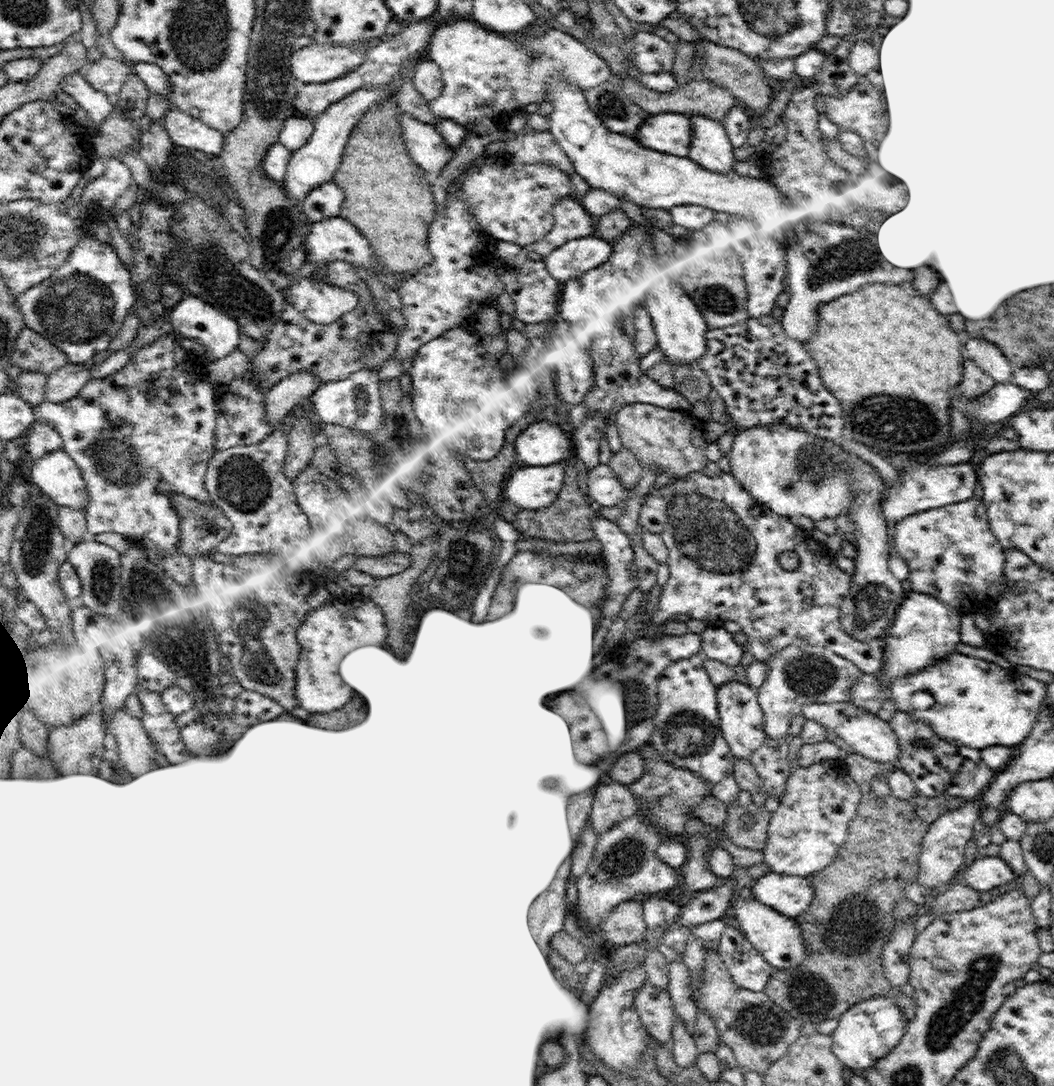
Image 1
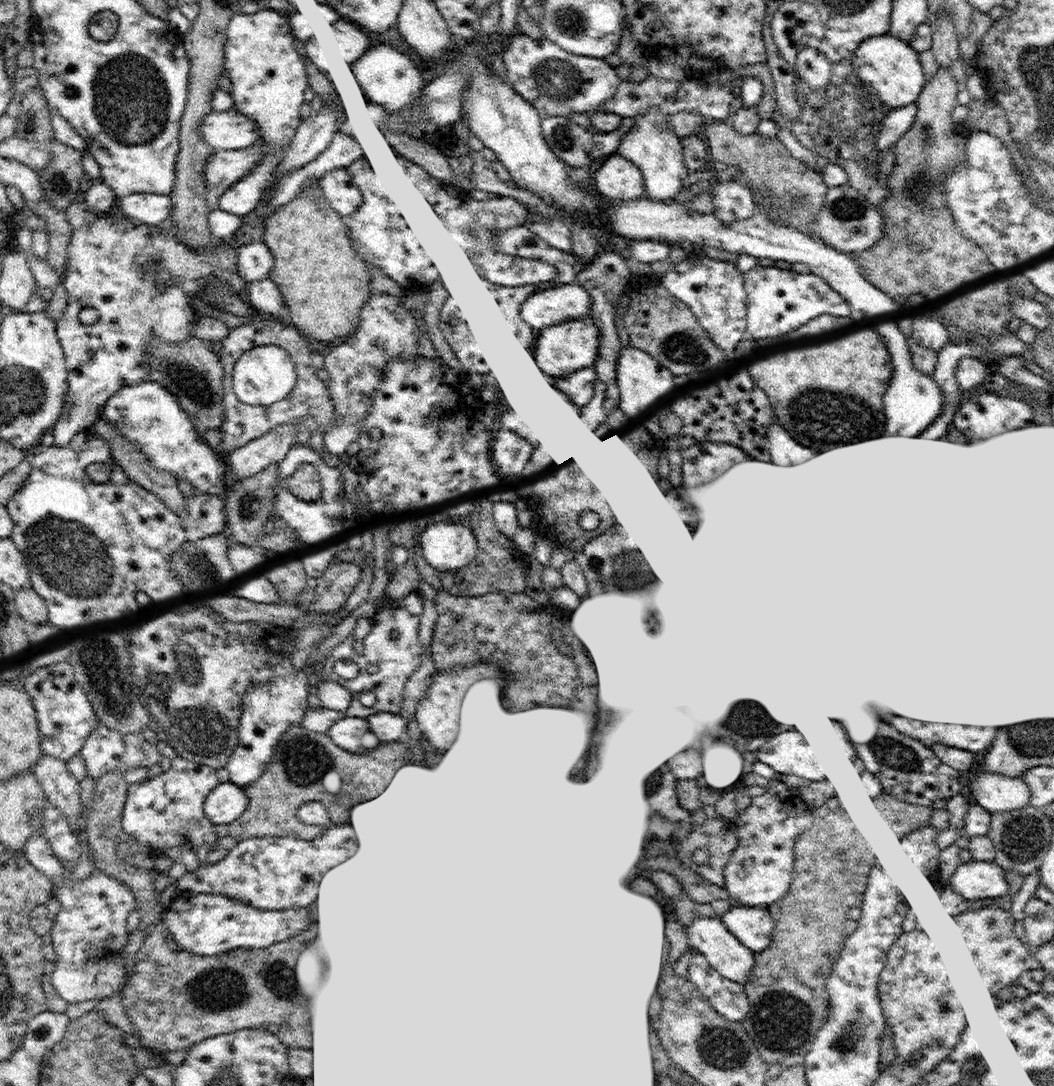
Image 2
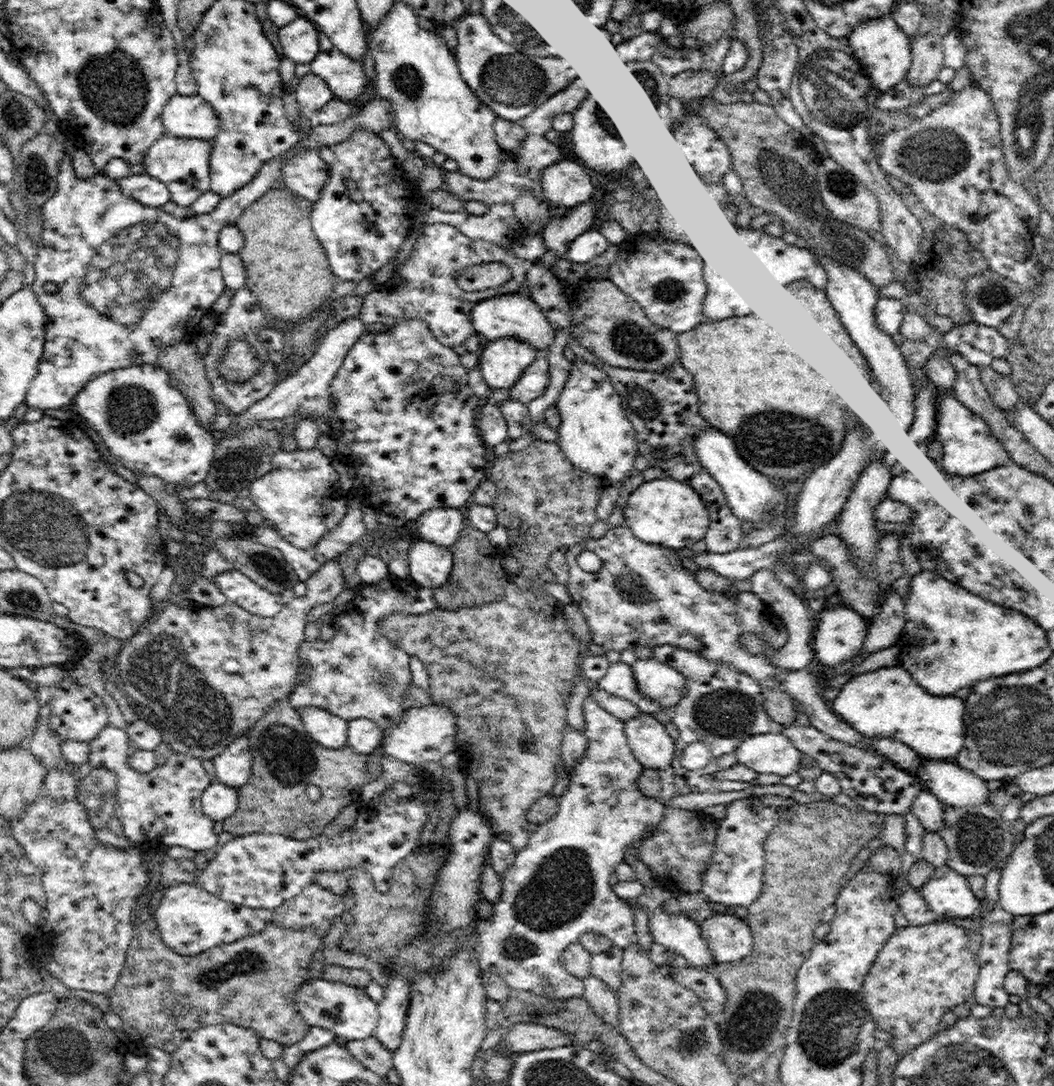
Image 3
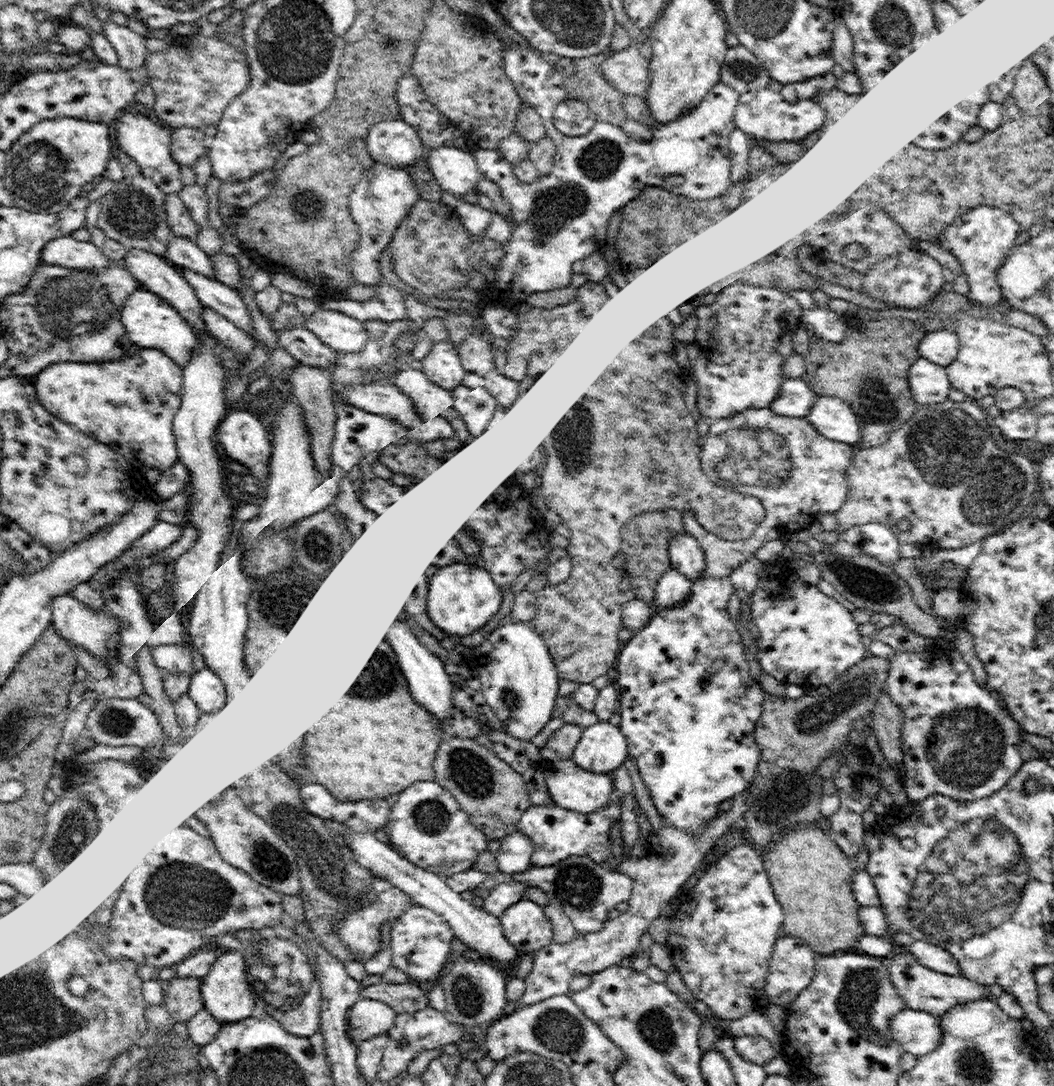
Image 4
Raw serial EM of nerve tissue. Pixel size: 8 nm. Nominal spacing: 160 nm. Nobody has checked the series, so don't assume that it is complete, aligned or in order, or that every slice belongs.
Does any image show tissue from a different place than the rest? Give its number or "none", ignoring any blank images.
none

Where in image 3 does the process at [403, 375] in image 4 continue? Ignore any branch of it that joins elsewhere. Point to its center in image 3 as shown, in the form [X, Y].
[620, 681]

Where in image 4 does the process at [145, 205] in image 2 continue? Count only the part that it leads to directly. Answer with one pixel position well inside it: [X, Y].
[937, 959]

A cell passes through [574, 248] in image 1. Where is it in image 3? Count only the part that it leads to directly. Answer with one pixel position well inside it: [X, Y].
[511, 315]

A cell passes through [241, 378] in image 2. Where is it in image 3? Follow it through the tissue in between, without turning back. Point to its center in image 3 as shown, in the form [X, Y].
[240, 363]

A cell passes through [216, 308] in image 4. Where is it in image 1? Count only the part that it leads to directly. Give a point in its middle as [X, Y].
[723, 567]

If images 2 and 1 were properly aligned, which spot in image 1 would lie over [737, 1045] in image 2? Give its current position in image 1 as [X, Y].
[764, 1013]

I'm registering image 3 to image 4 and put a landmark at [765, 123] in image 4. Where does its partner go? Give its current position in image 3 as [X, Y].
[346, 999]

